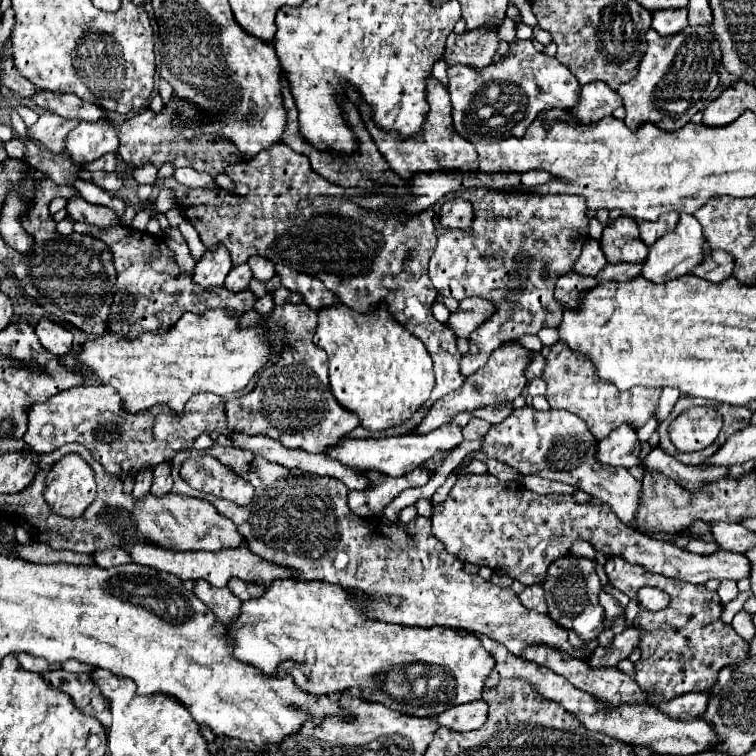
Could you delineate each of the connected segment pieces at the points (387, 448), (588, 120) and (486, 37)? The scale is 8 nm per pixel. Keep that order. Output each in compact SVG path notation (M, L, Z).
M450 422L450 424L444 424L444 426L436 428L430 434L406 434L406 436L398 436L398 438L380 438L380 440L372 440L372 438L346 440L340 446L330 446L330 450L326 450L326 454L334 456L342 464L350 464L352 468L378 470L378 472L384 472L388 476L404 476L404 474L420 468L436 452L440 452L440 450L452 450L460 442L462 442L460 426L454 424L454 422Z
M590 82L580 86L580 100L568 112L574 116L574 124L592 124L604 116L610 116L622 98L602 82Z
M498 30L494 32L466 32L448 34L444 60L448 64L466 64L470 68L484 68L490 64L490 54L498 46Z

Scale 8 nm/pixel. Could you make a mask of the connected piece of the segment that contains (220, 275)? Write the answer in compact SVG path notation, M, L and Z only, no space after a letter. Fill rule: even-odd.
M218 248L218 252L206 252L200 262L194 266L194 282L202 288L222 286L224 278L232 270L232 260L226 248Z

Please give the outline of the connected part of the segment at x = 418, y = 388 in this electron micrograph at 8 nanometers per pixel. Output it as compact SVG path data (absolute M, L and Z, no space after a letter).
M344 304L322 308L314 344L328 354L328 380L336 402L360 418L360 426L378 432L410 420L434 388L432 360L426 346L390 320L386 308L374 316L358 316Z

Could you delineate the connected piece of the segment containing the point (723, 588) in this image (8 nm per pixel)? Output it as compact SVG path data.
M724 580L720 582L720 588L718 588L718 596L724 604L728 604L730 600L734 600L738 596L738 588L736 588L736 582L730 582L730 580Z

